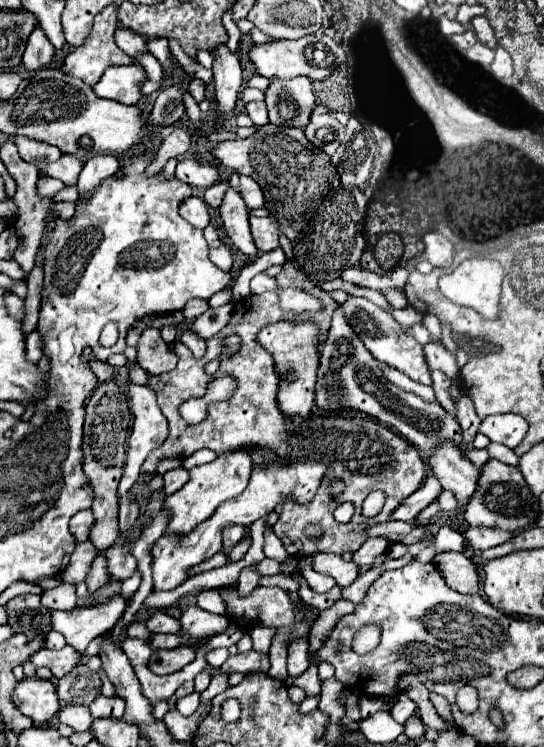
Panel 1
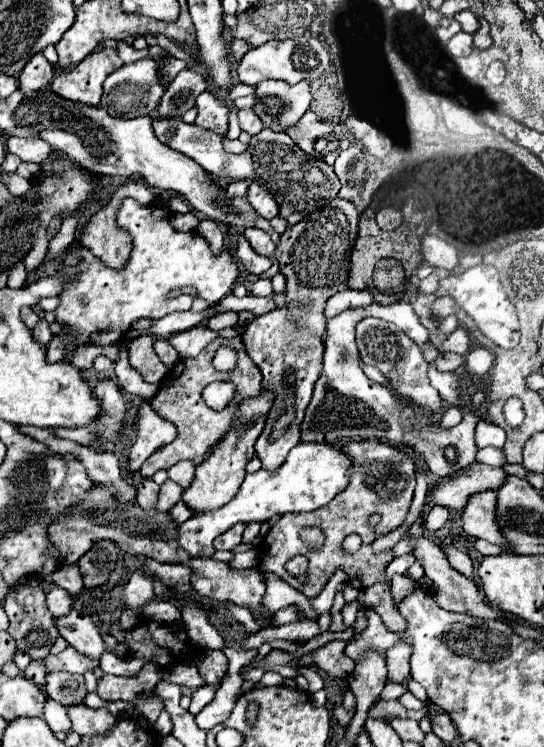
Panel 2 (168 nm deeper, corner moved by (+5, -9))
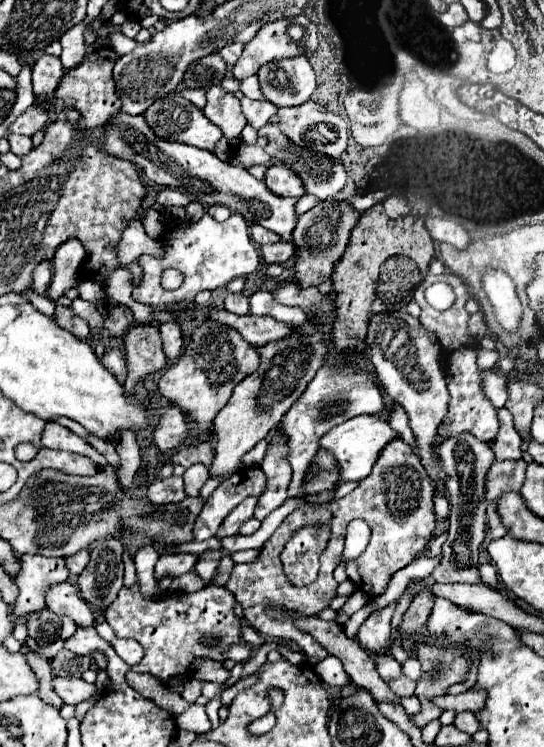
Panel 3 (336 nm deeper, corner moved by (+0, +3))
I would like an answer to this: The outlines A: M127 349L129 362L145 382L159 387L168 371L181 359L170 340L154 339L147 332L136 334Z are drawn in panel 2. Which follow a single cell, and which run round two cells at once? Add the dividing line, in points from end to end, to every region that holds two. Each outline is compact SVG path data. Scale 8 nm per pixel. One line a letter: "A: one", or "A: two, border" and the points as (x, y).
A: two, border (155, 339), (153, 341), (154, 351), (170, 369)

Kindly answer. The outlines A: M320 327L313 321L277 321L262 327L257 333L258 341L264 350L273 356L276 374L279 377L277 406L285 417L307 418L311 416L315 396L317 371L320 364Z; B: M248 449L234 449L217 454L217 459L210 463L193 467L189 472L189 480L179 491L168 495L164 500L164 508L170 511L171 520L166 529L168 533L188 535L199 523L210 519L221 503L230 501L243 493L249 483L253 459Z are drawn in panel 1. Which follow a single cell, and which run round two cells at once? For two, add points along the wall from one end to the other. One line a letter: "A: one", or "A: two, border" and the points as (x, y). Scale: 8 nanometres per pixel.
A: one
B: one

